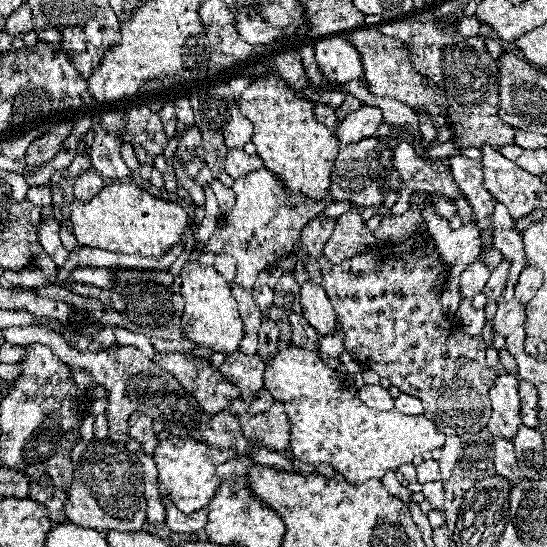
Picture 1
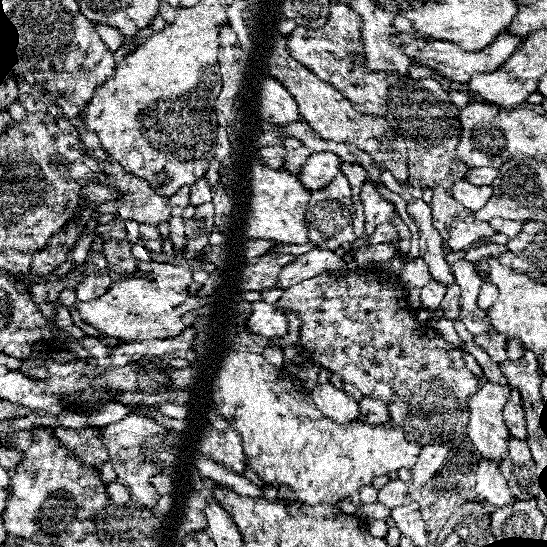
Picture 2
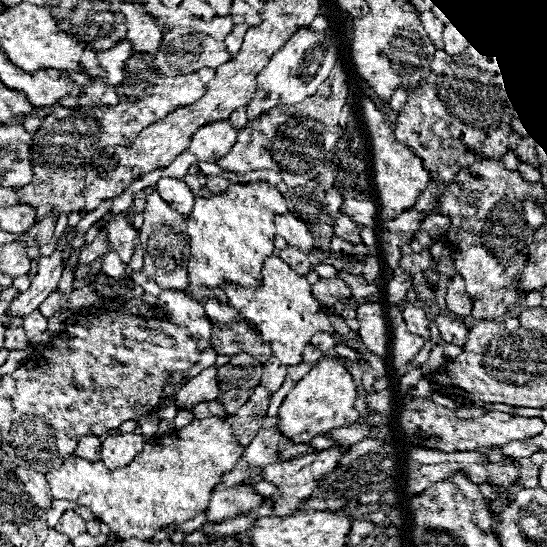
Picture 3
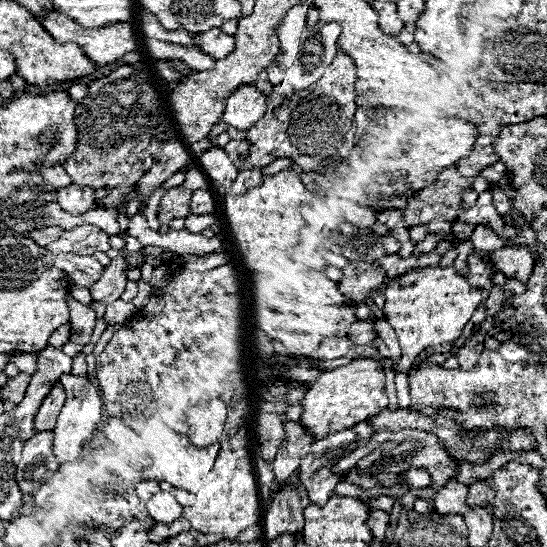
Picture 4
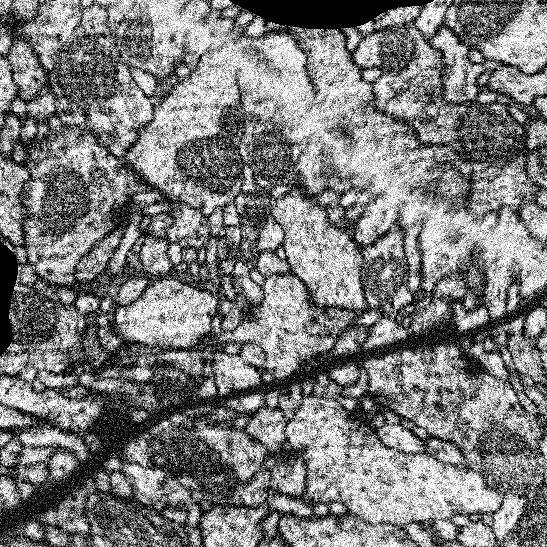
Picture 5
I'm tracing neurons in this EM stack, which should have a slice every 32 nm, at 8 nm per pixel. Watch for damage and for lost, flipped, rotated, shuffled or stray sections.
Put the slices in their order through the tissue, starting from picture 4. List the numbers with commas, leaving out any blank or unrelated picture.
4, 3, 2, 5, 1

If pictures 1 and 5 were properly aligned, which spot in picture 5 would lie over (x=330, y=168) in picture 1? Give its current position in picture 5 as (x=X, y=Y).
(x=358, y=276)

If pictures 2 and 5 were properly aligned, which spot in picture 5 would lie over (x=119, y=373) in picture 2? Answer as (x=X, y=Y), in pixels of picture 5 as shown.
(x=147, y=392)

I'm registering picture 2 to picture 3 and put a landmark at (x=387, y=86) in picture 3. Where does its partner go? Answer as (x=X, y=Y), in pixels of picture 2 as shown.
(x=122, y=33)

